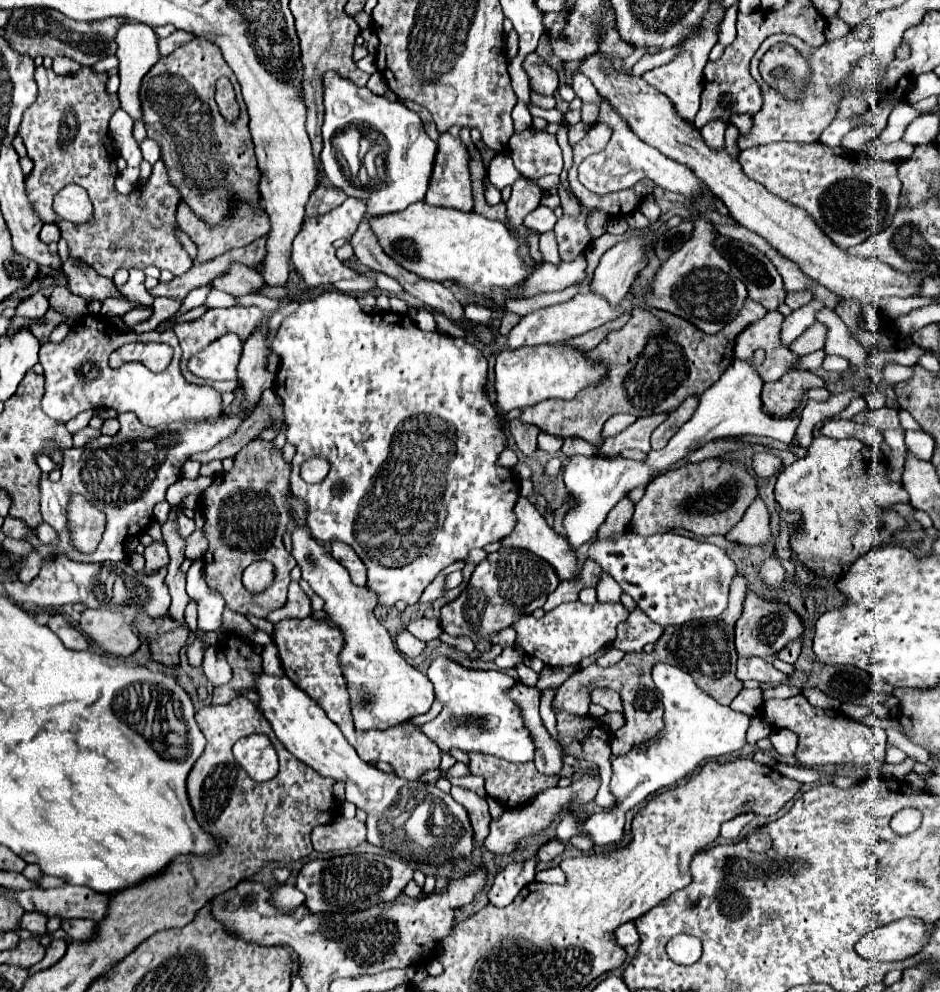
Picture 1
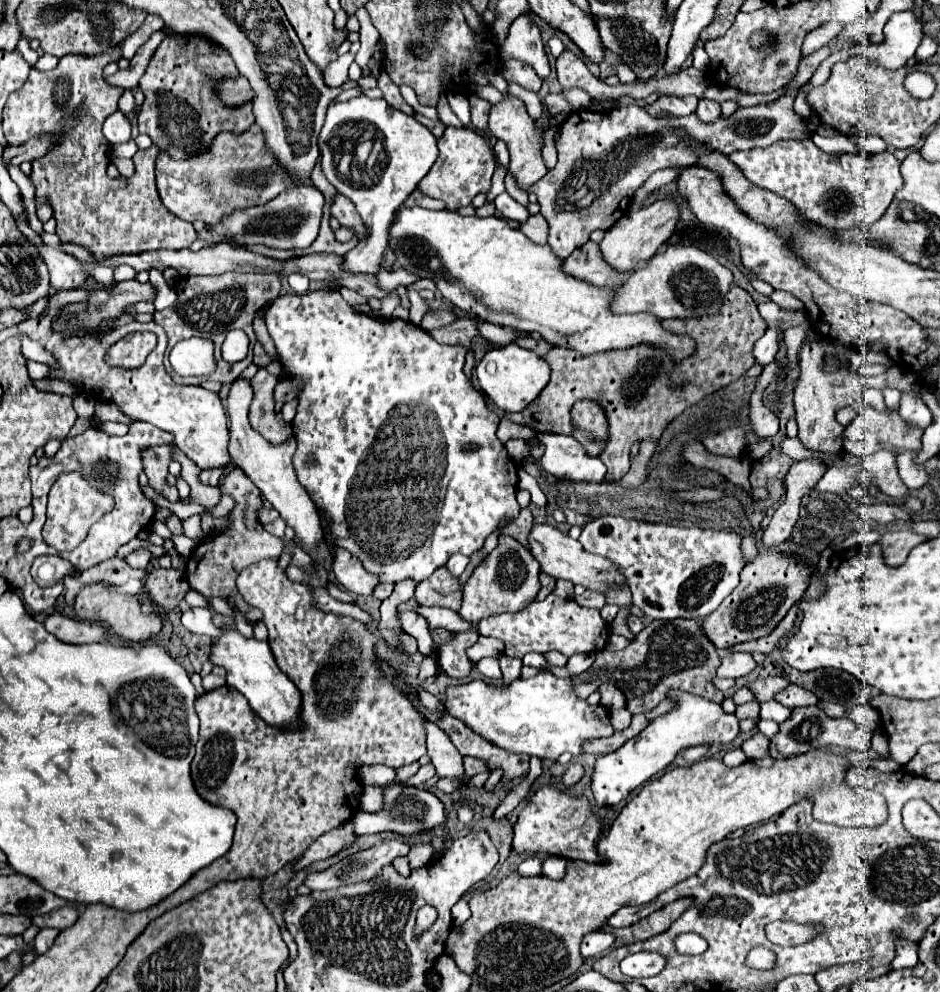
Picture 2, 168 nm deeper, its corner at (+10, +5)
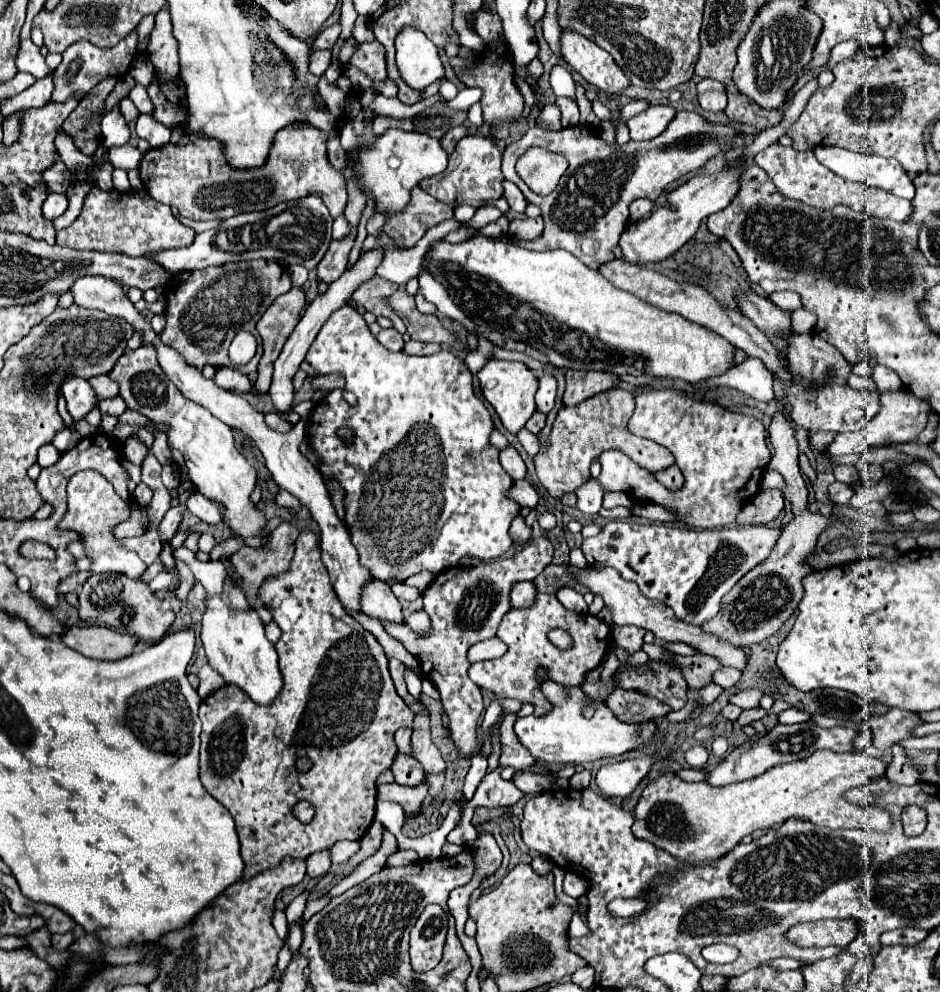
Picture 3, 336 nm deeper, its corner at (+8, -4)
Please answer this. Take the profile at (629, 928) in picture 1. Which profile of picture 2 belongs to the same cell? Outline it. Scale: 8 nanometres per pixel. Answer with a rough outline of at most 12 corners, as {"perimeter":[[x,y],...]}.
{"perimeter":[[591,932],[583,938],[581,954],[597,958],[615,942],[611,932]]}

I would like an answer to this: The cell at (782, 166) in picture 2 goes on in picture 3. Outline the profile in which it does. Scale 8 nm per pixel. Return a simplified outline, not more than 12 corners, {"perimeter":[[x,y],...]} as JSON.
{"perimeter":[[779,143],[755,155],[777,189],[811,207],[907,221],[911,201],[841,179]]}

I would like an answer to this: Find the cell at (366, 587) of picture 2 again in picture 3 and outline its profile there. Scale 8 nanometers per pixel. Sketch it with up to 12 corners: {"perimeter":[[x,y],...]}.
{"perimeter":[[385,581],[361,593],[365,615],[405,623],[401,605]]}

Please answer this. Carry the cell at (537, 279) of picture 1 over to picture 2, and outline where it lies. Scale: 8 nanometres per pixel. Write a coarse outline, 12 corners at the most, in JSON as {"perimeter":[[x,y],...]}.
{"perimeter":[[587,242],[561,268],[593,286],[619,286],[625,274],[609,268],[595,242]]}

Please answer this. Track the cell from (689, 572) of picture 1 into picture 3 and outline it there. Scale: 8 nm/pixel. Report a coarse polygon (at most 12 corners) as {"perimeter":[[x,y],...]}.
{"perimeter":[[609,521],[581,549],[703,625],[781,529]]}

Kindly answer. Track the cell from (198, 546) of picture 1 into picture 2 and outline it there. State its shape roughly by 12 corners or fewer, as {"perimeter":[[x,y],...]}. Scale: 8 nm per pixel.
{"perimeter":[[221,496],[219,504],[205,508],[209,516],[225,516],[233,508],[229,496]]}

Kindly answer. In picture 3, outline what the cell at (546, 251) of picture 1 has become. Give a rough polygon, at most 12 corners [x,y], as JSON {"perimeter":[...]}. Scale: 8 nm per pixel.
{"perimeter":[[515,219],[509,235],[533,241],[543,233],[543,219]]}

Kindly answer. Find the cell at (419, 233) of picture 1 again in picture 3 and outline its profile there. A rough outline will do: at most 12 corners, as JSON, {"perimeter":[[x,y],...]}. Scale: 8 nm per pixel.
{"perimeter":[[437,241],[471,321],[557,367],[697,385],[721,335],[571,253]]}

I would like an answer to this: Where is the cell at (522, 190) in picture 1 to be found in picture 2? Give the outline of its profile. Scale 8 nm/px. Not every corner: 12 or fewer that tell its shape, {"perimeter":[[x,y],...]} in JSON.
{"perimeter":[[497,102],[489,130],[507,142],[509,172],[527,192],[547,174],[543,136],[525,104]]}

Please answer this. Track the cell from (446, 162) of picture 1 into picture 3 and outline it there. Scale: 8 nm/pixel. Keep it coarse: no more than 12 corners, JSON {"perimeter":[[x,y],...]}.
{"perimeter":[[467,135],[419,187],[451,207],[503,197],[501,151]]}

